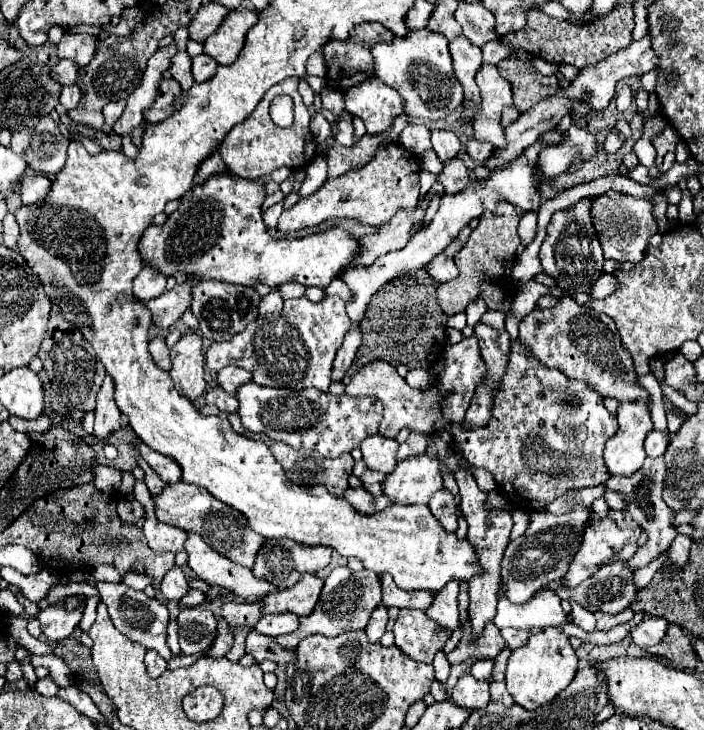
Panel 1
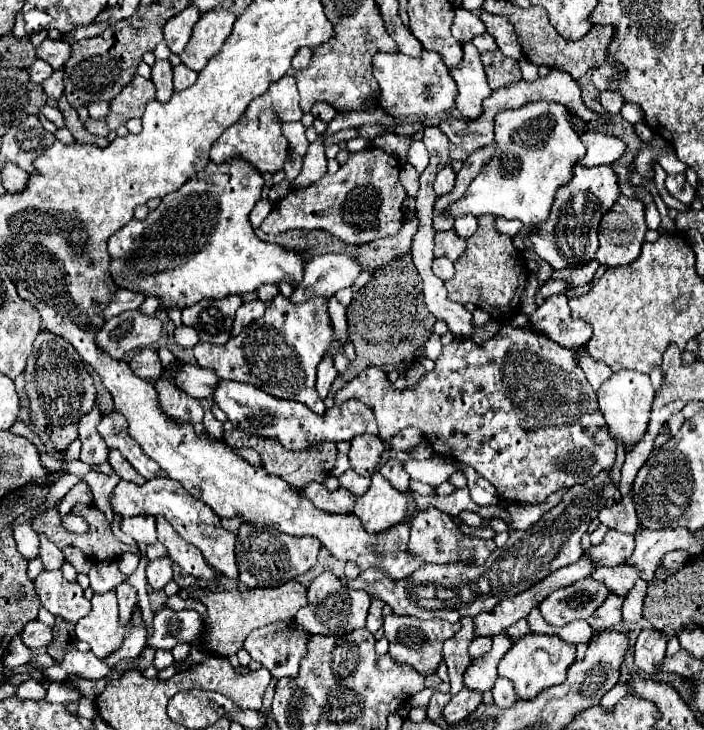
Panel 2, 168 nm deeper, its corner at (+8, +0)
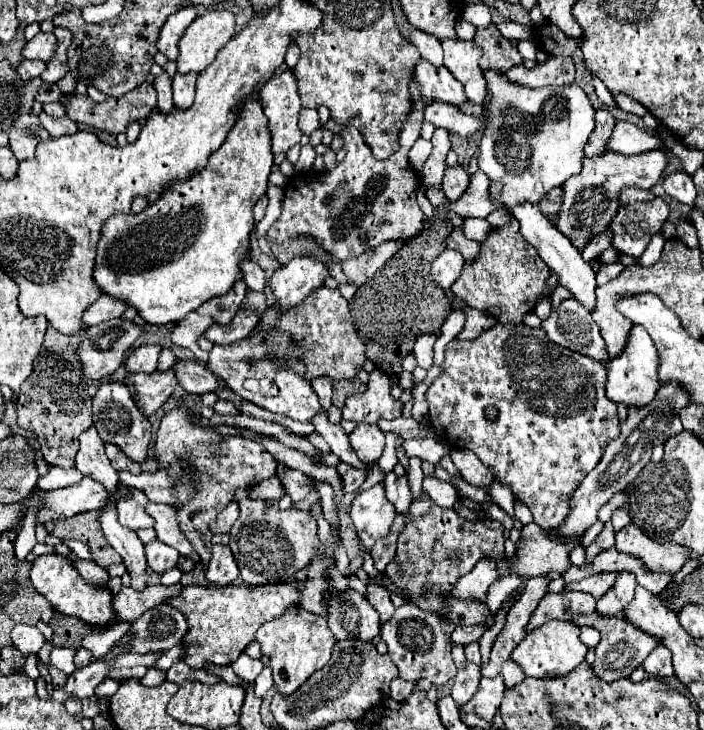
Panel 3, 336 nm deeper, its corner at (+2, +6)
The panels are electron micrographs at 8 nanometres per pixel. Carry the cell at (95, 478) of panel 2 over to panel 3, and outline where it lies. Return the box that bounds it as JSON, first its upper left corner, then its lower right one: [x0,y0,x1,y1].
[36,452,84,490]

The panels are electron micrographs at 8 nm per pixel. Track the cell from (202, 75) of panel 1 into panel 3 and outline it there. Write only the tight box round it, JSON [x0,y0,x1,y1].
[173,73,195,109]

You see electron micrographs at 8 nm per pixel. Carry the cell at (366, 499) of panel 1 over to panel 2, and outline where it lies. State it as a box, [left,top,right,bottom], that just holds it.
[303,483,357,513]

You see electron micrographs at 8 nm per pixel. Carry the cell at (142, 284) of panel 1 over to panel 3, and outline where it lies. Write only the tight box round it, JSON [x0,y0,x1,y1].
[83,295,127,327]

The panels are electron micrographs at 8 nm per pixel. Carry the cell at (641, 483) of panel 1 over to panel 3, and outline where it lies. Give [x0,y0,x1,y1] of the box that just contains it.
[565,573,617,599]

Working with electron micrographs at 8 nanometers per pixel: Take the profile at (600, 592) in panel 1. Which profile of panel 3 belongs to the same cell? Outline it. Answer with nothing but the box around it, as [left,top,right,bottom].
[527,591,597,633]

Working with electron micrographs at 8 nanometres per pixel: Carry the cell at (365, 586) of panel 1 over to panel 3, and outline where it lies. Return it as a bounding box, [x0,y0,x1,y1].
[329,593,379,641]

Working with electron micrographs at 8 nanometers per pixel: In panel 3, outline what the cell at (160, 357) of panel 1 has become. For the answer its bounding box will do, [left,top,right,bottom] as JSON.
[125,345,161,373]

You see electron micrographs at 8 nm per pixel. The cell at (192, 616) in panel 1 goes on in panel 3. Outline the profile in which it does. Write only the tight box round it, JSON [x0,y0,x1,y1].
[113,603,187,655]

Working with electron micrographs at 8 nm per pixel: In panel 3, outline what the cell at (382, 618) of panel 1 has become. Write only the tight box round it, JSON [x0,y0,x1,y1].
[367,583,395,623]

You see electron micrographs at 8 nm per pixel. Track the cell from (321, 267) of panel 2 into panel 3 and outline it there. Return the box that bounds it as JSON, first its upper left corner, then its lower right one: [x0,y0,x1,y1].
[269,257,327,311]

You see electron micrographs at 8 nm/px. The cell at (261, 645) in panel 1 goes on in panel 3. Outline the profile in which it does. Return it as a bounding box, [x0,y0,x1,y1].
[255,605,337,697]

